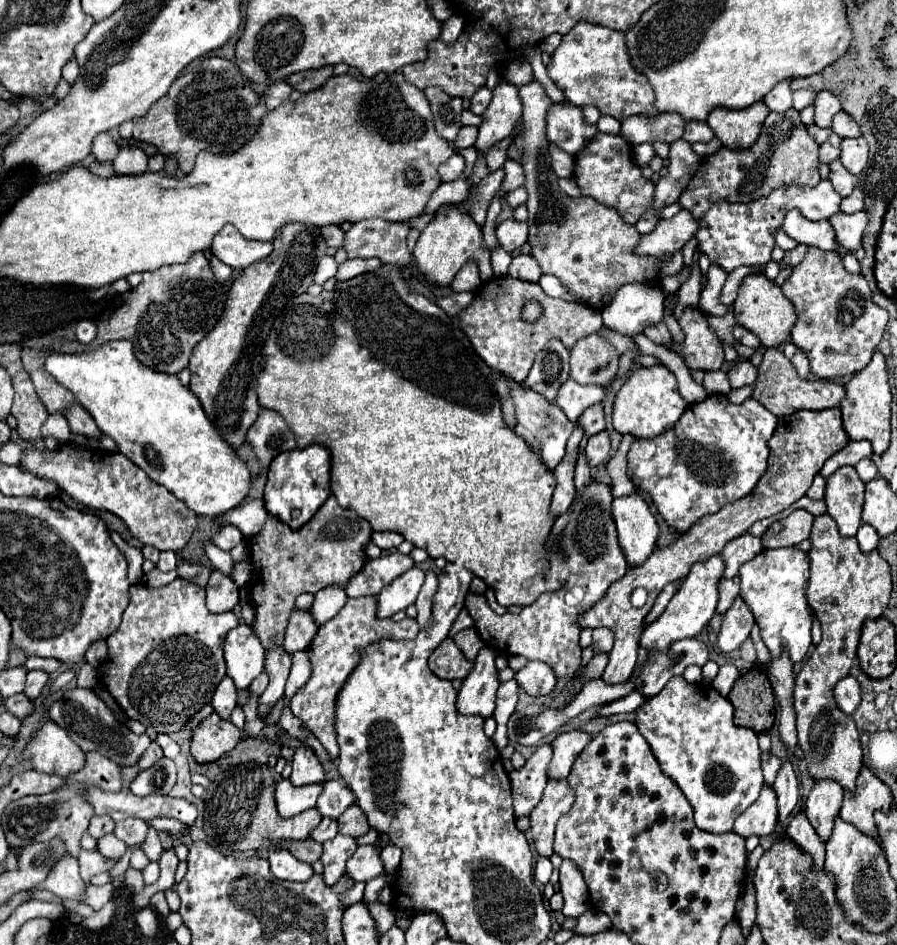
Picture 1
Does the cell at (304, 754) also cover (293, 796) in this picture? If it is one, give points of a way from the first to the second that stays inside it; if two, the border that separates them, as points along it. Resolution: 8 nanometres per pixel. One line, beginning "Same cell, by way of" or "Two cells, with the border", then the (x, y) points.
Two cells, with the border (289, 779), (293, 783), (293, 786), (324, 784)

